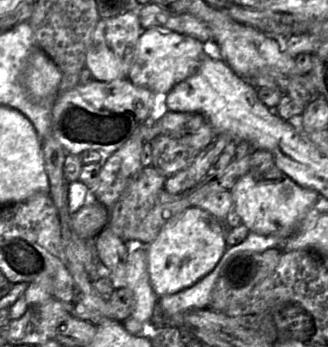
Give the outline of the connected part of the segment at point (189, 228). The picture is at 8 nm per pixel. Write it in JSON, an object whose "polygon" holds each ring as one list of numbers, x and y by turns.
{"polygon":[[191,206,176,214,166,222,156,238,146,245,148,273,156,295,161,297,192,286,217,266,227,248,223,224,209,212,200,207]]}

